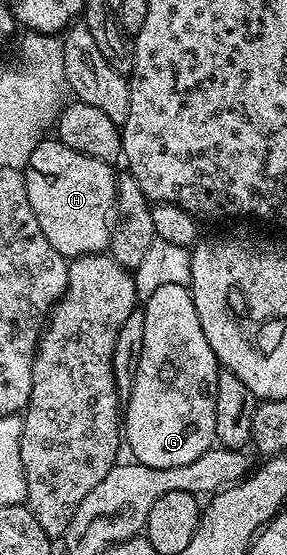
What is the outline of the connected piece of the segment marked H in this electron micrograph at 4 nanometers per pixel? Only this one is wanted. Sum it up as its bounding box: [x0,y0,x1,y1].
[23,137,118,261]

